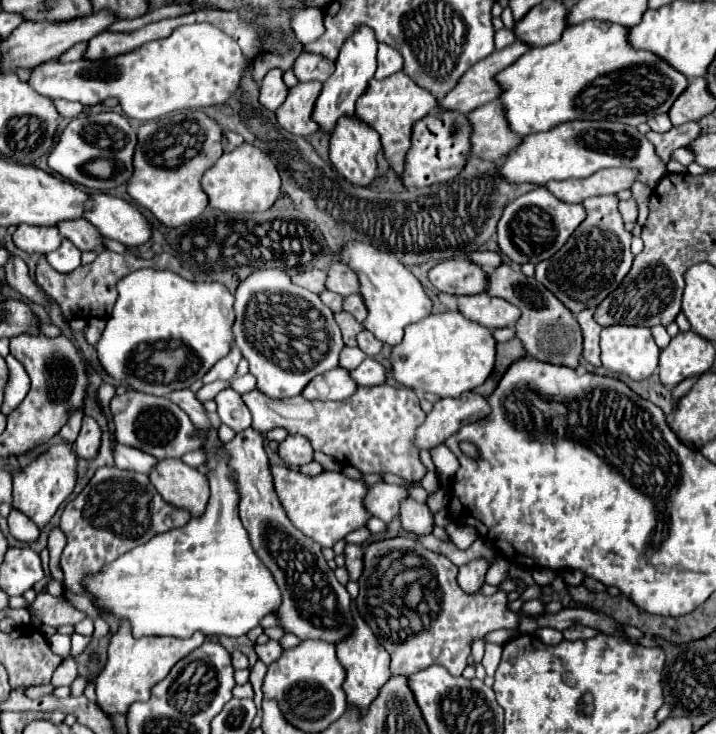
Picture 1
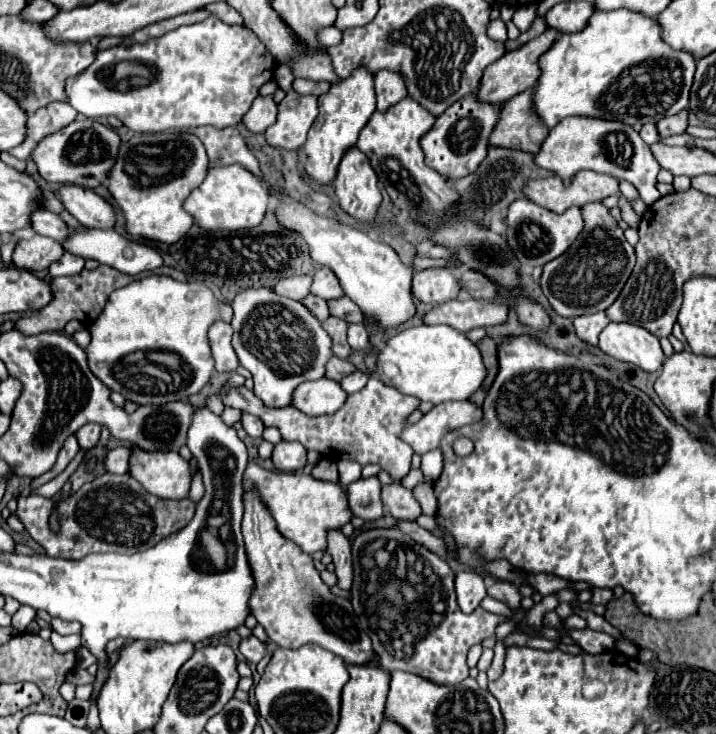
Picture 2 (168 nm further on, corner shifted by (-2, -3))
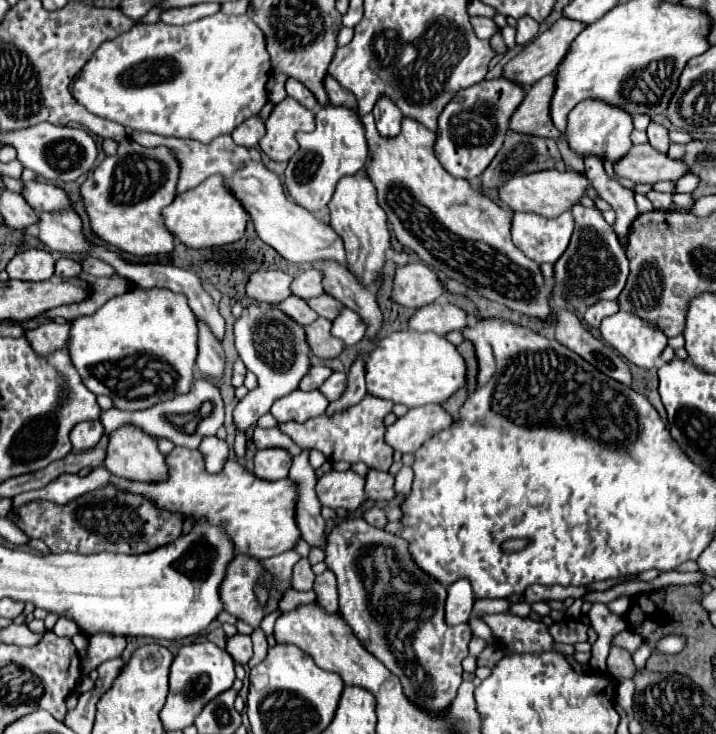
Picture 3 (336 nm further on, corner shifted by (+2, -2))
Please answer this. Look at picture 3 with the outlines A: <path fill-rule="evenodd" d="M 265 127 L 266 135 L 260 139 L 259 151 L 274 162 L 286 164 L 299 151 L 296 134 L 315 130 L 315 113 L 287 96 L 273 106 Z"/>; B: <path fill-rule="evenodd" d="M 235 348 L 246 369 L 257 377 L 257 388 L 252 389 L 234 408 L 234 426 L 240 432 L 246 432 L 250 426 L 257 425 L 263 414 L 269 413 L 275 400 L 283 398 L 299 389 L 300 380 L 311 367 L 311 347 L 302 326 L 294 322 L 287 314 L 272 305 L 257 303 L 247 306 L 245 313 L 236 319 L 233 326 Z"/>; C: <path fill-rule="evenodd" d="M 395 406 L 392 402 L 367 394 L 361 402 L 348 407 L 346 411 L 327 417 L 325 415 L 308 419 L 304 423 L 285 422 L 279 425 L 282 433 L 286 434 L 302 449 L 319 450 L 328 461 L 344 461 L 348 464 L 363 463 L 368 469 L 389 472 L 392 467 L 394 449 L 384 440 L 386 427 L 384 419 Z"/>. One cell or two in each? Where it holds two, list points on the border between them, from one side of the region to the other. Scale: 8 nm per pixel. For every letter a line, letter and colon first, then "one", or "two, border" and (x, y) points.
A: one
B: one
C: one

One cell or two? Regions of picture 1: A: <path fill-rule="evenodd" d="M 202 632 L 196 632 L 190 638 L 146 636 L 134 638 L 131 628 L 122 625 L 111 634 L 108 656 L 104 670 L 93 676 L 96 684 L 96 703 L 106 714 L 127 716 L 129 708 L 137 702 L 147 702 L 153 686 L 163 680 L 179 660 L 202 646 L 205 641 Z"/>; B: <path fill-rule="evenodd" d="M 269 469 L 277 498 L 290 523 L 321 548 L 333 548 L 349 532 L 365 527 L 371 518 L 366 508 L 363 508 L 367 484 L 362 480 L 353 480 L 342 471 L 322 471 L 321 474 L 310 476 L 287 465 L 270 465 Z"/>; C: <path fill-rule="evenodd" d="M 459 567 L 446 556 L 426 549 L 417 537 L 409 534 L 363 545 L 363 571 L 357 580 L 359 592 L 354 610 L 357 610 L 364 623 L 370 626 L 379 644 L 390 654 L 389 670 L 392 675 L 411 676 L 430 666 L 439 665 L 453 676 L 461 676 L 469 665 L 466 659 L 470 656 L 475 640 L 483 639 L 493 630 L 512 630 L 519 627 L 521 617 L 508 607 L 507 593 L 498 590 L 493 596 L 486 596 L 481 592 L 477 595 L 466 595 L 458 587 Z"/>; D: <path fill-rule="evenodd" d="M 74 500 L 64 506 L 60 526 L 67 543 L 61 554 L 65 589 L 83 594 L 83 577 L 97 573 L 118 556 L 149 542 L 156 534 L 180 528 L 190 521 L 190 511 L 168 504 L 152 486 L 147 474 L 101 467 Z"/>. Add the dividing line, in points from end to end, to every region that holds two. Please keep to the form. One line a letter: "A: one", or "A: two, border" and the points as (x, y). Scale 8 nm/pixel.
A: one
B: one
C: one
D: one

